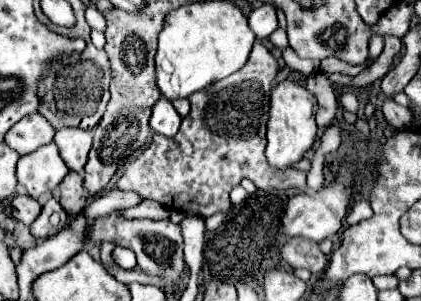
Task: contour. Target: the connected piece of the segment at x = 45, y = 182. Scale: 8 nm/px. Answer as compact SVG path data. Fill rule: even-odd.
M53 142L21 156L17 162L17 180L35 200L51 194L67 172L69 168L61 160L59 150Z

